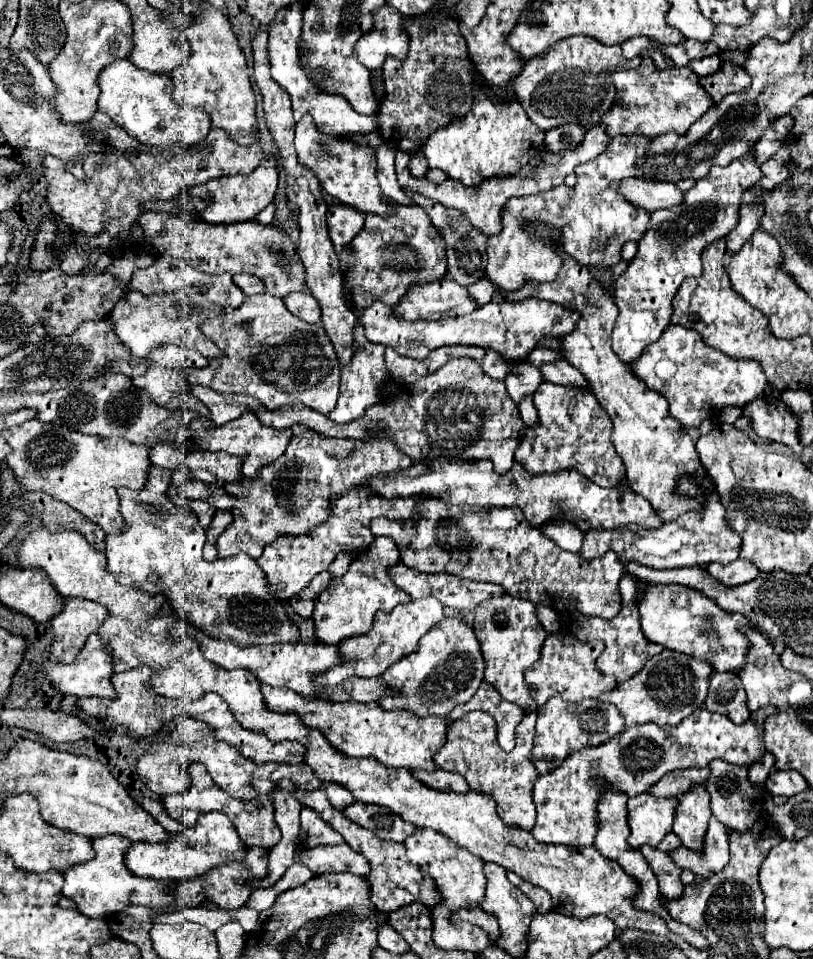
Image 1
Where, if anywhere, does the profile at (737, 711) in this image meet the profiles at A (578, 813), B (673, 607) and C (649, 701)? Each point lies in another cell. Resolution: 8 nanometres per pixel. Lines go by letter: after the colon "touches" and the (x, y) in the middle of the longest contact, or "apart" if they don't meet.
A: touches (726, 716)
B: touches (725, 671)
C: touches (707, 689)

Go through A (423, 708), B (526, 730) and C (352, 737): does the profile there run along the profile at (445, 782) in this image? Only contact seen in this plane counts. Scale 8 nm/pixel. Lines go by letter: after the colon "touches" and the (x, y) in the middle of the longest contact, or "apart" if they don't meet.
A: apart
B: touches (457, 773)
C: touches (424, 769)

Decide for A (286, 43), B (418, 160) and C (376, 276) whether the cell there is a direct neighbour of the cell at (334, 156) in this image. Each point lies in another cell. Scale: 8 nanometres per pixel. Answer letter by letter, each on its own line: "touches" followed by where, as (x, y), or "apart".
A: touches (316, 127)
B: apart
C: touches (381, 215)

